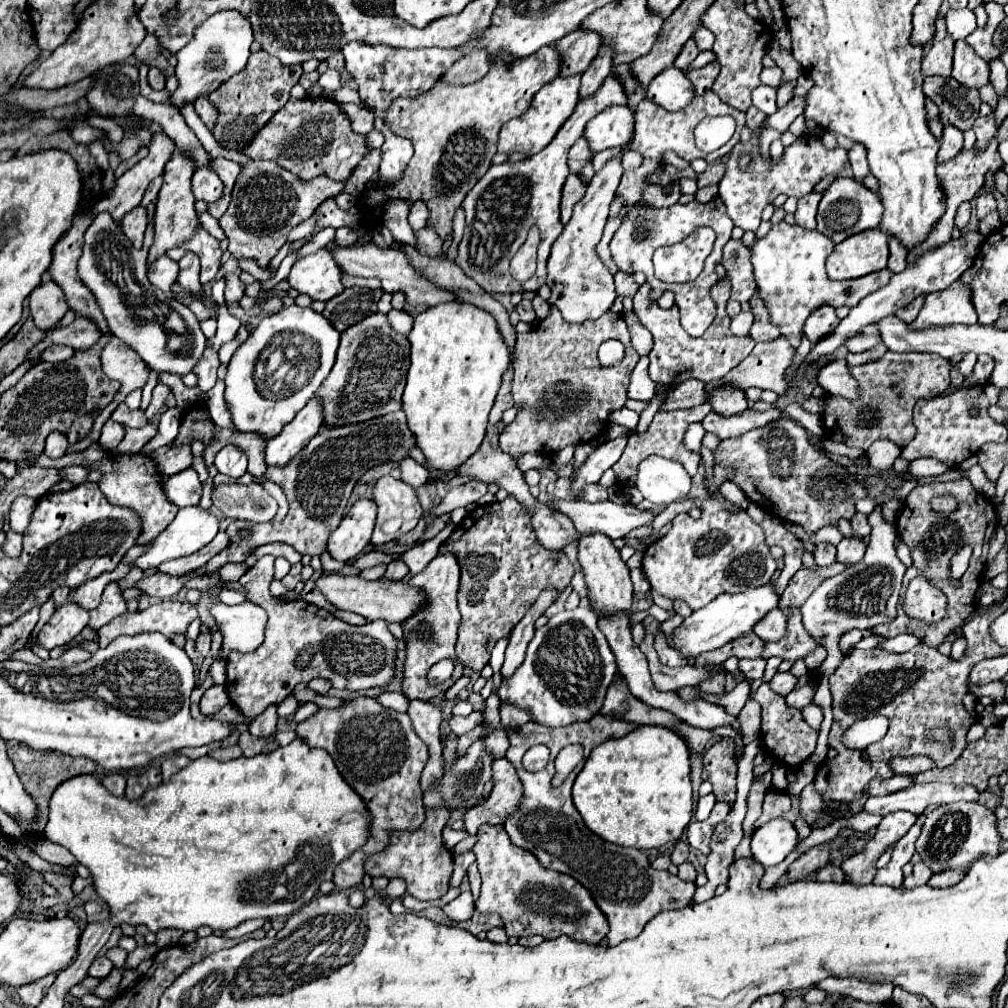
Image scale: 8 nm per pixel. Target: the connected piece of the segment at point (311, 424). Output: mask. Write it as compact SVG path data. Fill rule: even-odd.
M311 398L309 404L289 422L279 436L271 438L265 448L267 466L287 466L295 454L299 454L309 440L319 432L323 424L323 406L317 398Z

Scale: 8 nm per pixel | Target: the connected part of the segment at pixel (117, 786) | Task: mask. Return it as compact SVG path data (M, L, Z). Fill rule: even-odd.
M111 772L111 774L105 774L101 784L115 796L123 796L125 794L125 776L119 774L119 772Z

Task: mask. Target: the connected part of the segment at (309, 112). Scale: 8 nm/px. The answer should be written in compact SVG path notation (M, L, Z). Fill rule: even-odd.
M289 98L289 102L275 112L275 116L265 124L251 144L243 150L243 154L251 160L273 160L281 168L293 172L303 180L311 180L317 174L327 174L331 180L347 180L359 160L369 152L365 144L349 144L353 150L353 158L339 158L339 150L351 140L351 126L347 114L341 112L339 104L329 98ZM323 138L335 144L321 144Z

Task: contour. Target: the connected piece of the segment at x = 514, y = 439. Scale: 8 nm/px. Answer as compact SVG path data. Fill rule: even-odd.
M553 306L549 310L549 316L541 320L531 332L517 334L517 346L515 346L515 376L513 376L513 386L511 394L517 404L521 404L521 412L517 418L503 428L499 434L499 446L505 454L519 458L523 452L549 452L555 454L567 444L583 444L589 442L597 436L601 436L607 428L607 418L613 410L623 408L627 400L627 386L629 386L629 376L639 362L639 354L631 348L631 338L627 324L621 314L613 314L611 310L605 312L601 318L591 320L591 322L581 322L581 324L571 324L563 320L561 312ZM605 340L619 340L625 344L625 358L617 362L611 368L601 368L597 360L597 348Z

